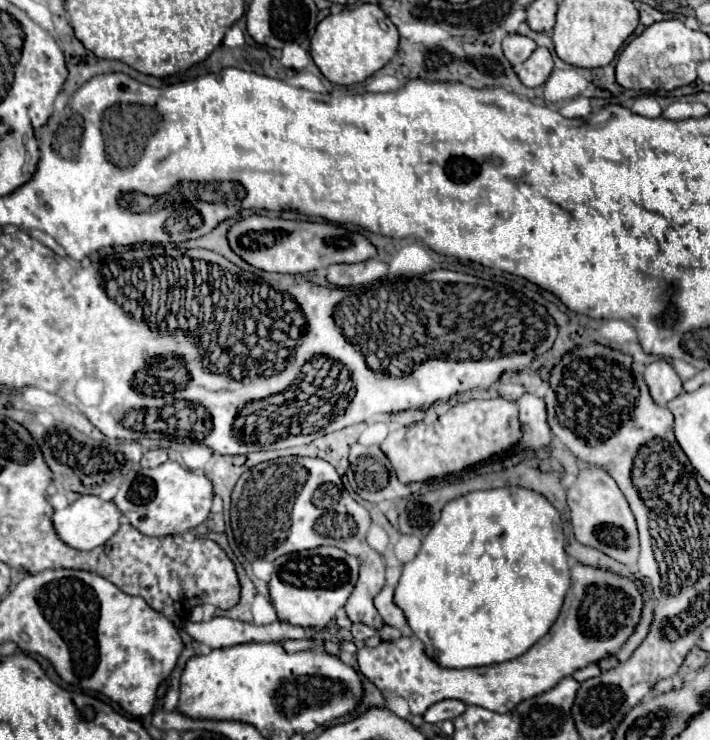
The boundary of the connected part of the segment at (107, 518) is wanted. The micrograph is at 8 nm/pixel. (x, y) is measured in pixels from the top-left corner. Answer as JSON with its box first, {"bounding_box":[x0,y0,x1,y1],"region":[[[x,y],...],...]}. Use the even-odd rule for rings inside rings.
{"bounding_box":[52,495,122,551],"region":[[[84,495],[78,501],[70,503],[66,509],[56,511],[52,521],[54,521],[54,527],[56,527],[58,535],[60,535],[60,539],[66,545],[70,545],[74,549],[88,551],[88,549],[94,549],[98,545],[104,545],[118,531],[120,517],[122,517],[122,513],[112,501],[102,501],[96,495]]]}

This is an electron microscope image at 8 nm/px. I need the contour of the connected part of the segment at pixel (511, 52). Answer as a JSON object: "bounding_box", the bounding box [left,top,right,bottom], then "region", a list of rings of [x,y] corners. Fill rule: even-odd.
{"bounding_box":[502,35,538,65],"region":[[[506,35],[502,41],[504,55],[512,65],[524,63],[524,59],[528,59],[536,47],[538,45],[530,37],[524,37],[524,35]]]}

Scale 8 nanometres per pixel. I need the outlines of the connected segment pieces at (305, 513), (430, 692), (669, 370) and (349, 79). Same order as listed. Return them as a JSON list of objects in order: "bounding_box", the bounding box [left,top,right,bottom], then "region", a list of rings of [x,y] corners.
[{"bounding_box":[232,457,384,629],"region":[[[278,457],[274,461],[260,463],[246,471],[234,491],[232,491],[232,531],[234,539],[244,553],[248,561],[254,559],[266,559],[266,561],[276,561],[280,555],[294,553],[294,551],[304,551],[304,549],[316,549],[320,545],[336,545],[344,549],[346,553],[354,555],[360,559],[360,579],[346,603],[346,613],[352,619],[352,623],[364,623],[372,629],[382,629],[384,621],[380,613],[376,611],[372,599],[380,593],[384,587],[384,561],[382,557],[366,543],[366,533],[370,529],[370,515],[368,511],[356,503],[350,493],[344,489],[340,475],[336,469],[324,461],[324,459],[314,459],[314,457]]]},{"bounding_box":[360,563,644,715],"region":[[[574,563],[570,575],[572,585],[566,593],[564,607],[548,635],[512,661],[472,669],[446,669],[426,655],[420,639],[400,637],[396,641],[382,641],[378,647],[360,649],[360,673],[364,673],[388,699],[394,695],[406,695],[412,703],[412,713],[416,715],[422,715],[432,703],[442,699],[460,699],[466,705],[508,713],[520,701],[552,689],[560,679],[572,675],[576,669],[616,655],[640,623],[644,599],[634,579],[582,563]]]},{"bounding_box":[644,359,684,407],"region":[[[664,359],[650,363],[644,371],[644,379],[650,387],[654,403],[658,403],[660,407],[666,407],[674,397],[678,397],[684,391],[682,379],[674,371],[674,367]]]},{"bounding_box":[310,3,398,85],"region":[[[364,3],[356,9],[344,9],[338,15],[328,15],[316,27],[310,55],[322,75],[338,85],[354,85],[382,69],[398,49],[398,29],[388,15],[378,7]]]}]

